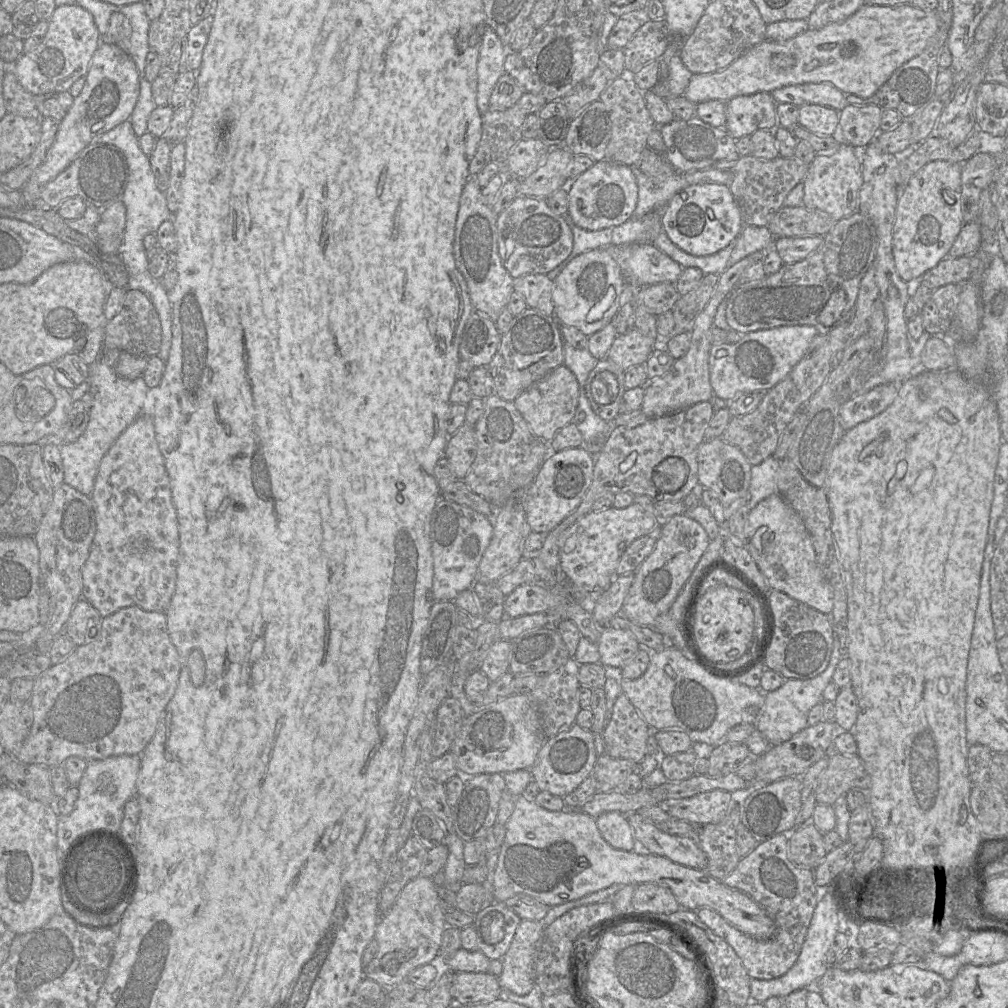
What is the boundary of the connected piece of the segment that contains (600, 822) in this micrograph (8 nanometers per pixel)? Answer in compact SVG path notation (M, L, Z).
M616 811L604 812L596 818L596 823L604 840L613 848L623 851L638 851L639 842L633 836L631 825L625 814Z

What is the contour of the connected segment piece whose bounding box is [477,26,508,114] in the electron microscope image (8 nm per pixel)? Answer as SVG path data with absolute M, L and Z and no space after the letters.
M487 27L477 63L477 106L483 114L488 111L492 91L504 71L508 47L504 46L491 28Z

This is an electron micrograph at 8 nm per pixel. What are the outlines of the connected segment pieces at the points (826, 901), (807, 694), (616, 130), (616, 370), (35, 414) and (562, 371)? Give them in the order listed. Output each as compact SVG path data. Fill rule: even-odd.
M832 884L830 889L821 890L821 896L815 907L800 955L795 964L782 976L769 980L751 979L751 1002L764 1002L770 997L785 998L792 992L802 988L814 988L817 981L825 973L826 953L834 937L840 930L847 929L849 925L844 921L837 906L838 888Z
M833 631L833 650L827 668L816 677L811 679L788 679L783 685L771 692L765 693L765 704L757 721L754 731L747 738L745 744L751 757L762 755L770 746L779 745L796 733L808 727L808 713L812 707L822 703L823 691L832 681L836 666L842 659L841 644L838 634Z
M625 68L625 75L611 82L601 93L599 100L604 103L612 125L605 158L630 167L640 161L643 151L648 148L648 136L657 126L646 106L644 92L637 87L631 76L627 76L628 73Z
M602 359L586 380L584 389L591 408L605 421L613 421L619 415L621 399L626 391L624 372L609 359Z
M23 379L14 391L16 415L23 421L38 421L55 405L54 396L39 379Z
M565 365L552 370L533 383L514 400L514 405L530 426L533 434L544 442L550 442L558 430L572 422L579 398L579 383Z

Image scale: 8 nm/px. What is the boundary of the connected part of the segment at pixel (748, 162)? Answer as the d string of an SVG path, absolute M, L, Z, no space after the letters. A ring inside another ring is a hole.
M752 155L741 156L729 169L733 181L729 189L737 203L744 225L767 226L772 216L783 206L790 191L807 175L809 165L795 157L784 158L780 155L772 160L759 159Z

